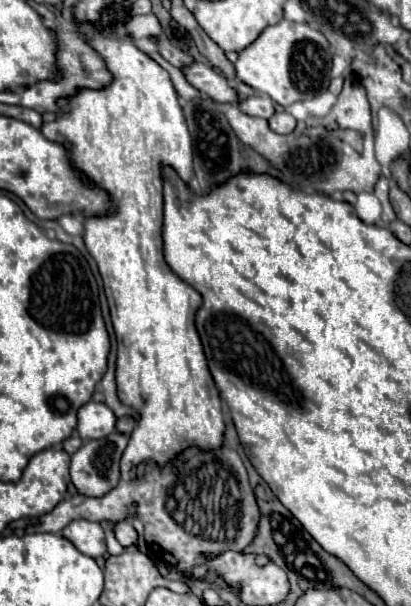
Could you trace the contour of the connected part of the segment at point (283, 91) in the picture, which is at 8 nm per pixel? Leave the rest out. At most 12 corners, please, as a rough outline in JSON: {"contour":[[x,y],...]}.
{"contour":[[307,23],[267,27],[237,77],[281,107],[329,87],[327,39]]}

